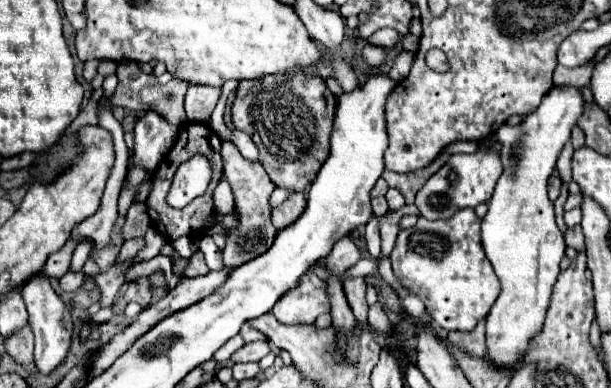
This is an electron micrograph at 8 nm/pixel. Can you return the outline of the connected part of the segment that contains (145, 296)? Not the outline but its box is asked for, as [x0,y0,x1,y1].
[113,276,153,314]

